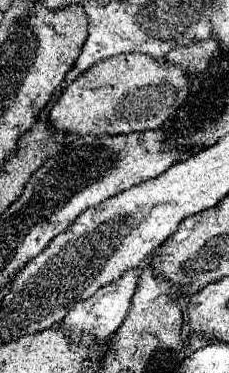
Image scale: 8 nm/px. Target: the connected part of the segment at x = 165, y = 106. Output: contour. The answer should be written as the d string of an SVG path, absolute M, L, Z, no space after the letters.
M128 53L108 57L100 63L94 63L88 71L84 71L72 85L68 85L60 99L50 109L50 123L58 131L78 133L78 135L122 135L132 131L148 131L160 129L172 117L176 117L176 109L184 107L188 101L188 73L182 65L172 65L164 59L152 59L142 53Z

